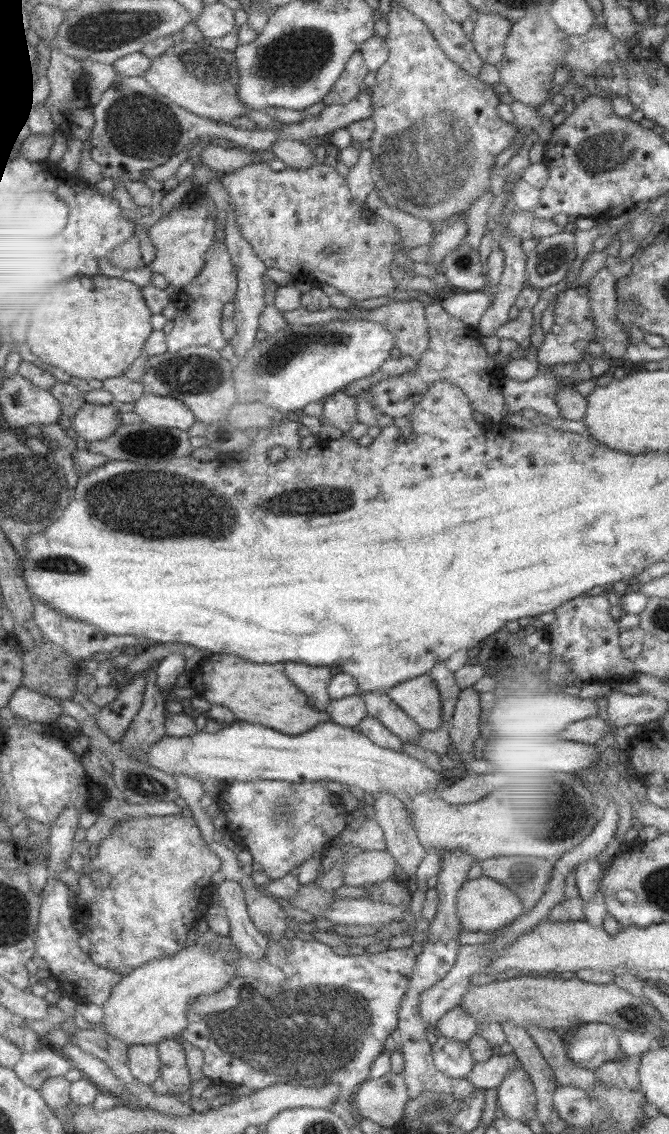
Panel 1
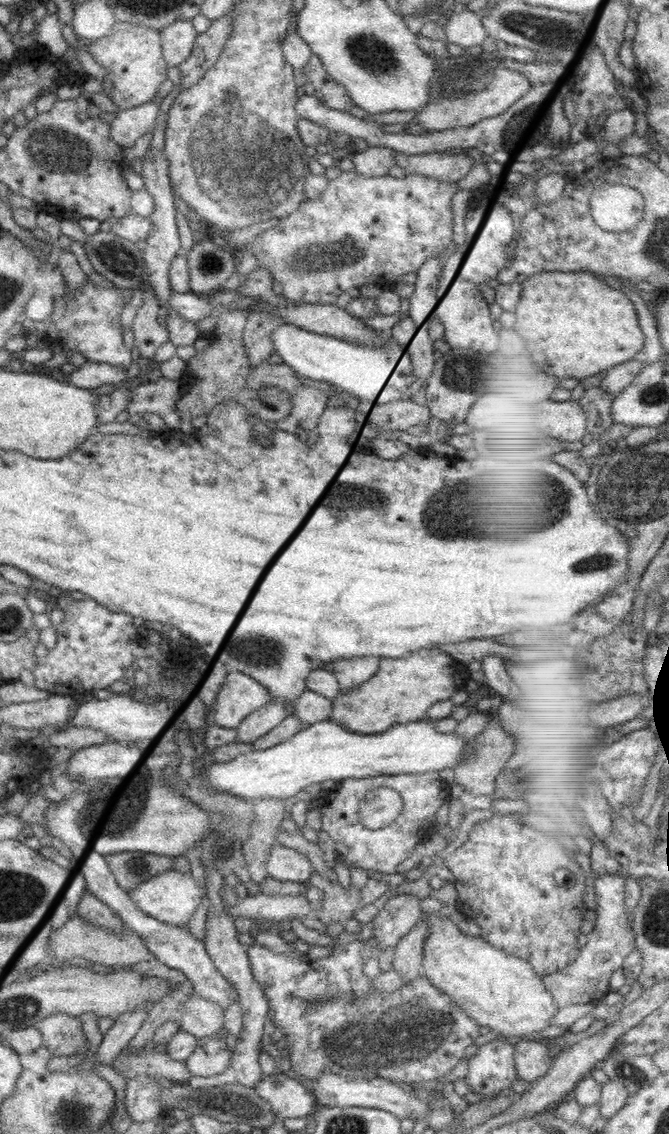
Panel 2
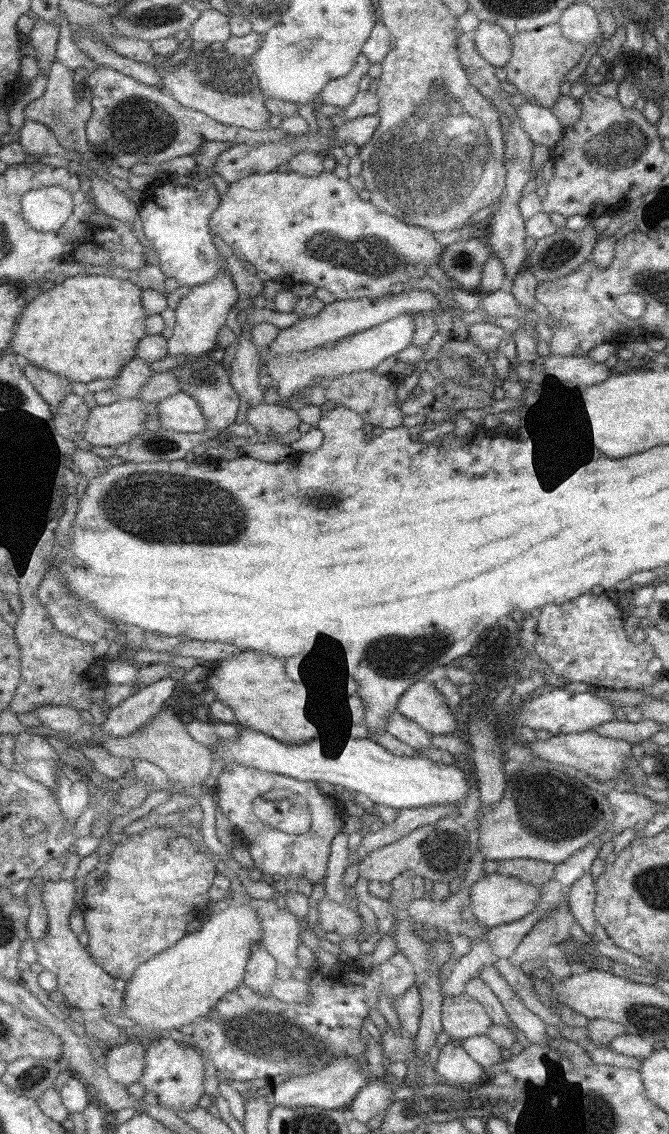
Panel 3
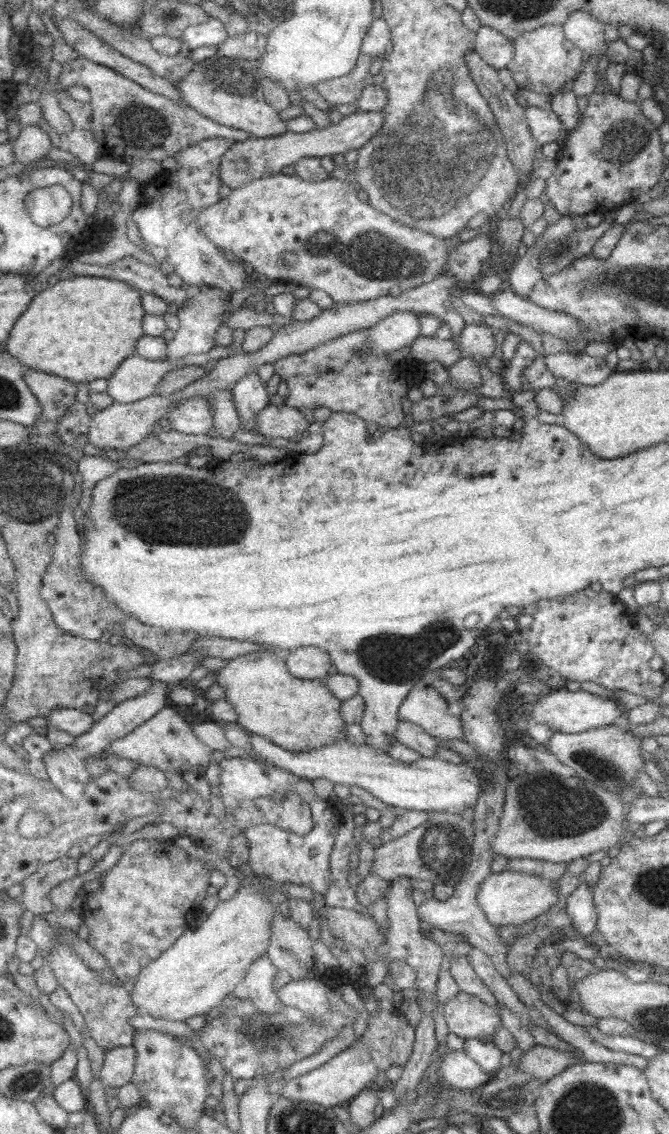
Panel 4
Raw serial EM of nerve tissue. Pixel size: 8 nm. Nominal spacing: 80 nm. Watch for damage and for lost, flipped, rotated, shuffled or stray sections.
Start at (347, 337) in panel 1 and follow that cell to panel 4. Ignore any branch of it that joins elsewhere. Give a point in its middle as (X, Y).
(399, 329)

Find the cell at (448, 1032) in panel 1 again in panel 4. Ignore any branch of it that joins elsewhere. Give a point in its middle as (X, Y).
(465, 1016)

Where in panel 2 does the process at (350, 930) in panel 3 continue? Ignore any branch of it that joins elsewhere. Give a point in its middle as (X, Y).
(339, 903)

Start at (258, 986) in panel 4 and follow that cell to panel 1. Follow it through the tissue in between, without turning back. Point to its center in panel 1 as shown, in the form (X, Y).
(246, 938)

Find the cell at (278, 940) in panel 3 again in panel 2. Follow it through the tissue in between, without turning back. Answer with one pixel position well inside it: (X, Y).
(390, 925)

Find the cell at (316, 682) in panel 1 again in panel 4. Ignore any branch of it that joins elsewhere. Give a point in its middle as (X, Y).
(309, 662)

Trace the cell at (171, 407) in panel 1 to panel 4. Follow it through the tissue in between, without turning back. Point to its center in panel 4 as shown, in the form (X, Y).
(194, 415)

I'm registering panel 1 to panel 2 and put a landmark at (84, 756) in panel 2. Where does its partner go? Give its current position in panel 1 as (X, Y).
(595, 749)

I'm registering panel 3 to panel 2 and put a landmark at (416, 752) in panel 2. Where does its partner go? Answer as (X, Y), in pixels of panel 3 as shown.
(246, 756)

